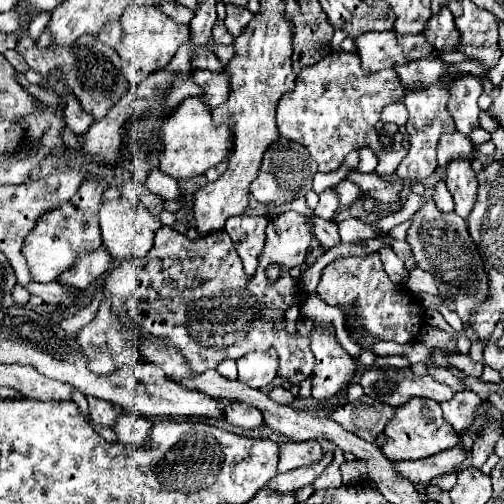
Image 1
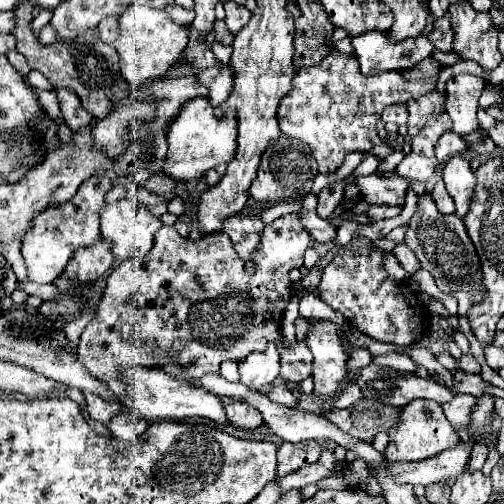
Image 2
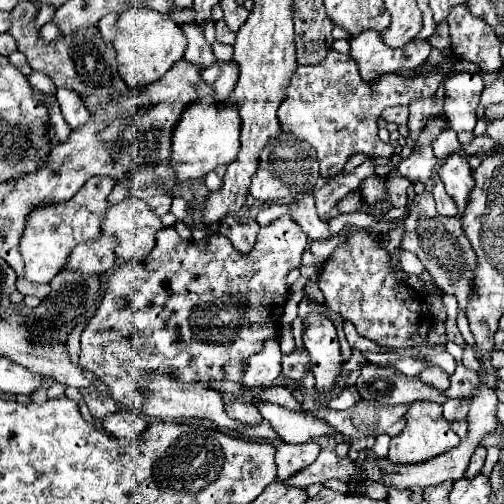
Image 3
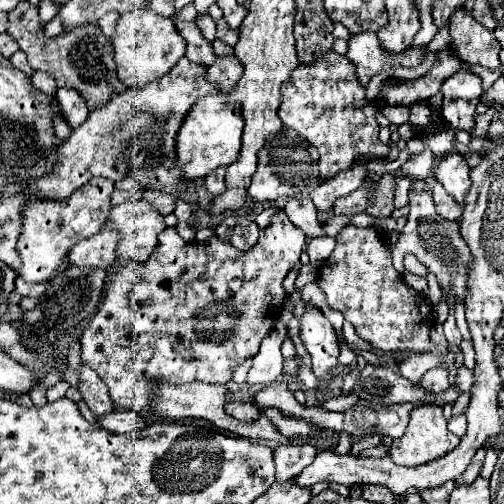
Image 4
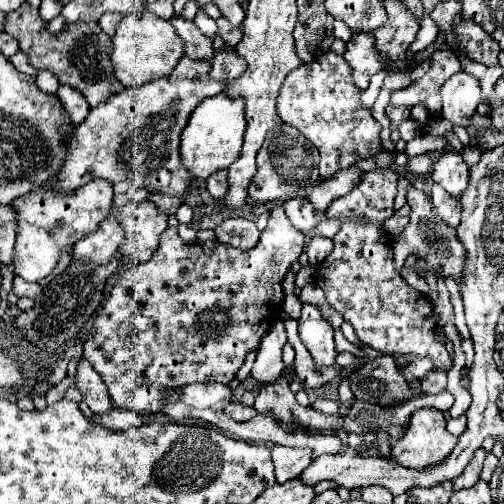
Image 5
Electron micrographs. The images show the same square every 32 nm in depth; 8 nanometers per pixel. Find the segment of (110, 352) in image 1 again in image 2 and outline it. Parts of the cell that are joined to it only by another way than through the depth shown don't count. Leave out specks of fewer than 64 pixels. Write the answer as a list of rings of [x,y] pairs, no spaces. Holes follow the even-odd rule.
[[[280,216],[278,220],[262,228],[258,250],[252,256],[254,272],[250,274],[246,270],[246,262],[236,254],[226,234],[206,234],[204,238],[194,242],[190,238],[182,238],[172,226],[162,226],[160,232],[156,232],[152,252],[144,256],[144,260],[122,262],[110,272],[98,310],[80,336],[78,358],[92,376],[106,382],[110,390],[120,398],[130,388],[128,380],[120,378],[124,370],[134,370],[140,366],[162,368],[162,358],[170,358],[184,368],[186,380],[198,380],[210,372],[218,374],[220,364],[226,360],[240,362],[252,352],[262,352],[268,342],[276,342],[282,356],[280,376],[286,382],[298,384],[312,372],[312,354],[308,352],[308,346],[304,342],[294,342],[292,348],[282,348],[280,320],[292,296],[288,268],[302,266],[302,256],[308,246],[310,236],[308,232],[304,232],[298,216]]]

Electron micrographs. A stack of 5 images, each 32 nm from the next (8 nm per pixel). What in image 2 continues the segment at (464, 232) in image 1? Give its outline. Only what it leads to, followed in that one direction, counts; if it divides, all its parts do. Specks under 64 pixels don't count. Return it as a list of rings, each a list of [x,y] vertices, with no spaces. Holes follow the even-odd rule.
[[[424,192],[418,198],[418,208],[414,216],[408,220],[404,244],[416,254],[422,268],[434,276],[436,286],[458,300],[458,314],[466,316],[472,300],[480,300],[480,272],[478,272],[480,264],[476,250],[472,248],[472,242],[464,232],[462,218],[458,218],[456,214],[452,216],[440,214],[430,192]]]

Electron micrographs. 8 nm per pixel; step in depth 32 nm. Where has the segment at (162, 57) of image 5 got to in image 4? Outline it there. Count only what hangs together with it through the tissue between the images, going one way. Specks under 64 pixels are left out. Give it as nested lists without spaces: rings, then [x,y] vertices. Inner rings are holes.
[[[134,10],[124,14],[116,24],[116,36],[112,40],[112,46],[116,74],[130,88],[140,88],[156,78],[162,78],[184,56],[184,38],[176,32],[172,20],[160,18],[152,10]]]

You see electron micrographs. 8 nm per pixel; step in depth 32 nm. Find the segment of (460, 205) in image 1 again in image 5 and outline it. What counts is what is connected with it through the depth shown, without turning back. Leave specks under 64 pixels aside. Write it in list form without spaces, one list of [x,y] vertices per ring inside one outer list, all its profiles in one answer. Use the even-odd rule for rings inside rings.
[[[444,152],[432,166],[432,182],[440,184],[448,194],[460,198],[468,186],[468,166],[458,152]]]

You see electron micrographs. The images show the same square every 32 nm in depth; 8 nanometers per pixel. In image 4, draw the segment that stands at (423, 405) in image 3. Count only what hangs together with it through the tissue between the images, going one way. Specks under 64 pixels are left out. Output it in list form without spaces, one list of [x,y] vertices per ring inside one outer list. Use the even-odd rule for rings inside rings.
[[[430,404],[418,406],[410,414],[410,422],[408,422],[404,436],[392,442],[390,458],[394,464],[400,464],[400,466],[422,466],[422,464],[428,464],[428,462],[438,460],[444,454],[448,454],[452,448],[456,448],[458,440],[460,440],[458,436],[448,432],[446,418],[442,416],[442,408],[430,406]]]

